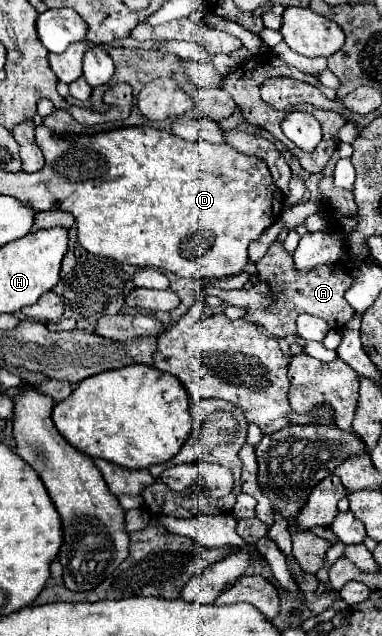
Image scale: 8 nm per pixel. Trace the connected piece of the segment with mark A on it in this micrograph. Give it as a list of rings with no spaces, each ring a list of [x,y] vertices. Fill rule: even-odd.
[[[276,240],[264,258],[256,262],[258,268],[258,282],[252,288],[239,290],[222,290],[213,286],[205,286],[202,289],[203,295],[218,296],[230,306],[244,306],[246,320],[252,320],[254,324],[266,326],[270,334],[296,334],[296,318],[304,312],[316,314],[330,322],[334,330],[342,330],[346,322],[356,314],[354,308],[346,302],[344,292],[352,286],[354,278],[350,272],[346,272],[338,262],[336,264],[322,264],[318,268],[300,272],[294,266],[292,254],[284,250],[284,244]],[[282,312],[282,314],[276,314]]]

